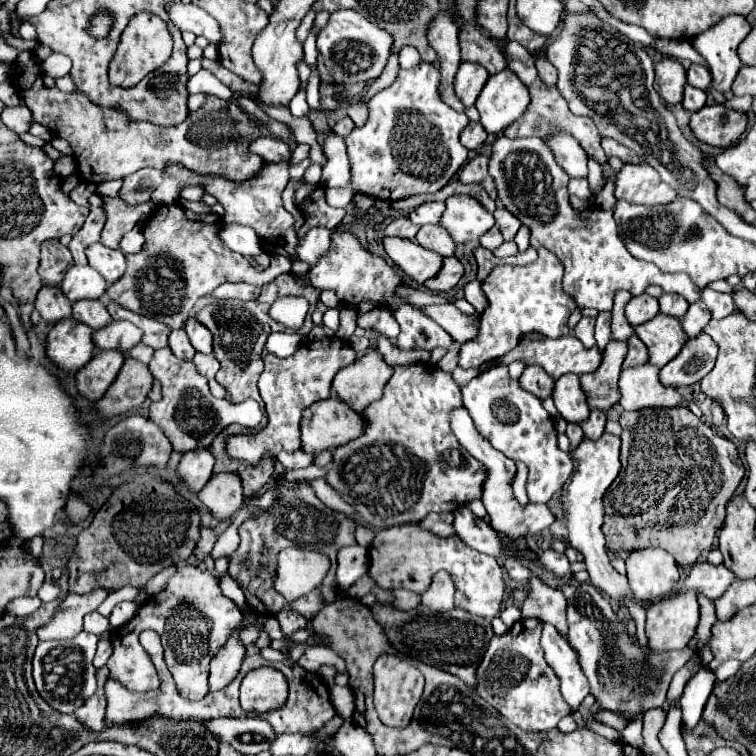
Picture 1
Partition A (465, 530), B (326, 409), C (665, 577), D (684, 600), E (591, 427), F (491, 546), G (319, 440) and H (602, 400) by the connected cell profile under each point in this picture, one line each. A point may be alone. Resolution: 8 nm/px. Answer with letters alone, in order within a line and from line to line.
A F
B G
C
D
E
H

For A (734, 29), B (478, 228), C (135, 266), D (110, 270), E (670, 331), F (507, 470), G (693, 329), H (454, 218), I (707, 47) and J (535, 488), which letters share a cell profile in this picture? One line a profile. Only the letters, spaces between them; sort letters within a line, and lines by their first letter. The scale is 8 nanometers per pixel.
A I
B H
C
D
E
F
G
J

